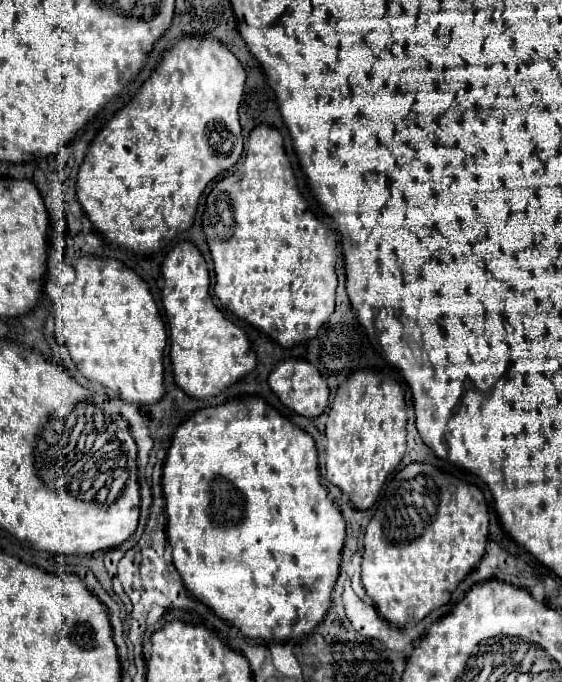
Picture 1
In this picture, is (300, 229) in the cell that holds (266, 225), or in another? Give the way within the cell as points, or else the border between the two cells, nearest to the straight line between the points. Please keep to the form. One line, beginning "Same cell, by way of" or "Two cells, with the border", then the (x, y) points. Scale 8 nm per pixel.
Same cell, by way of (294, 236)

